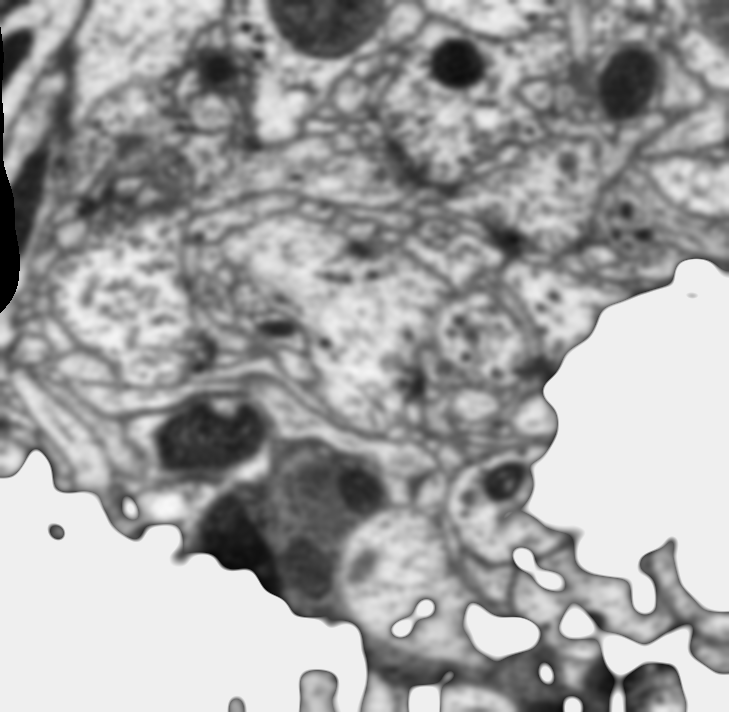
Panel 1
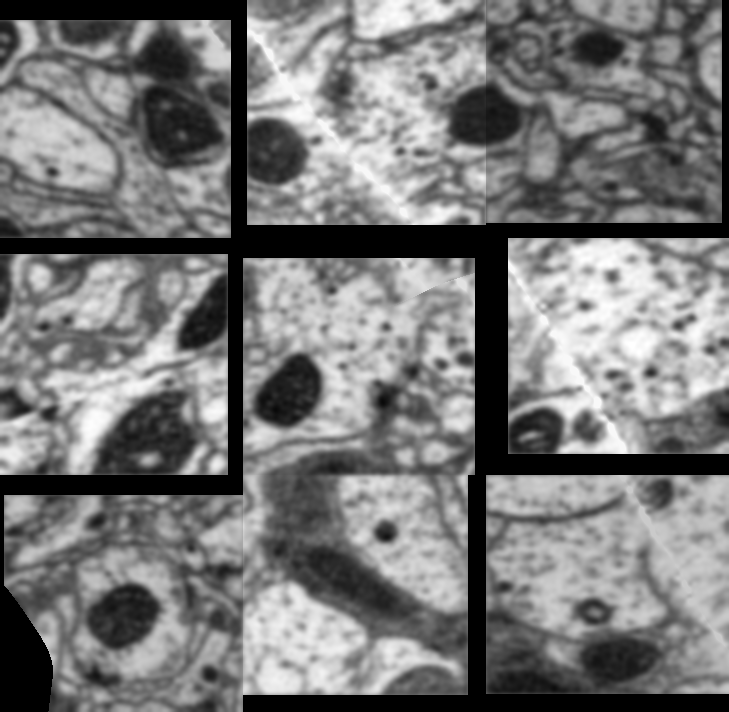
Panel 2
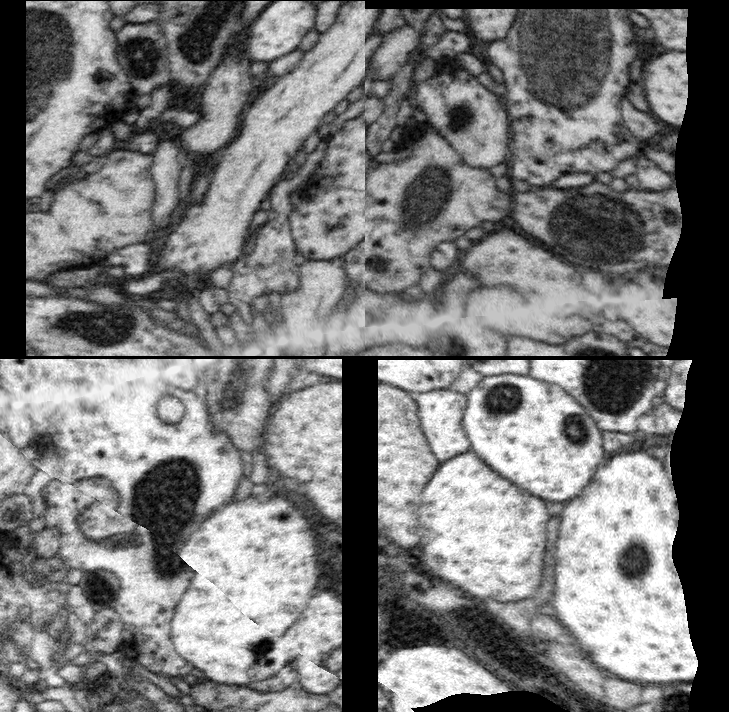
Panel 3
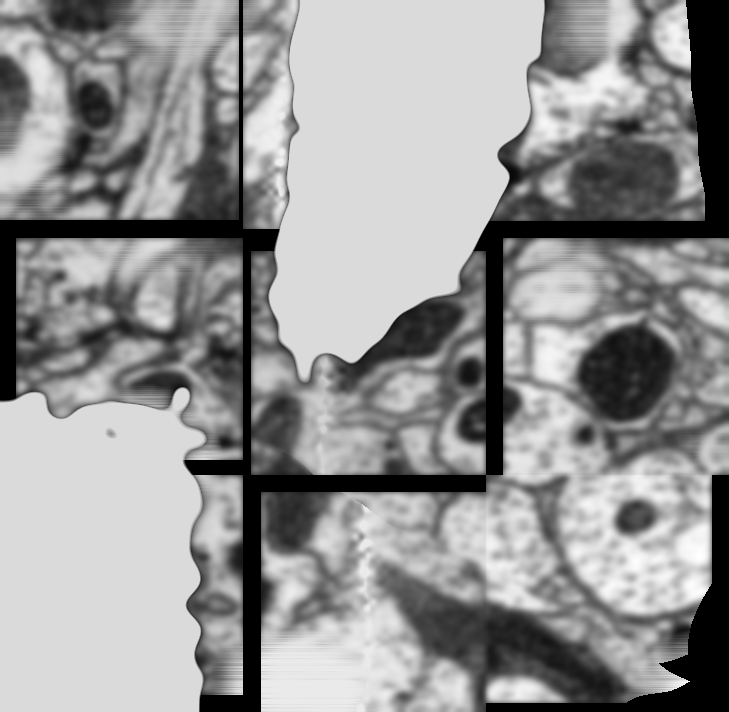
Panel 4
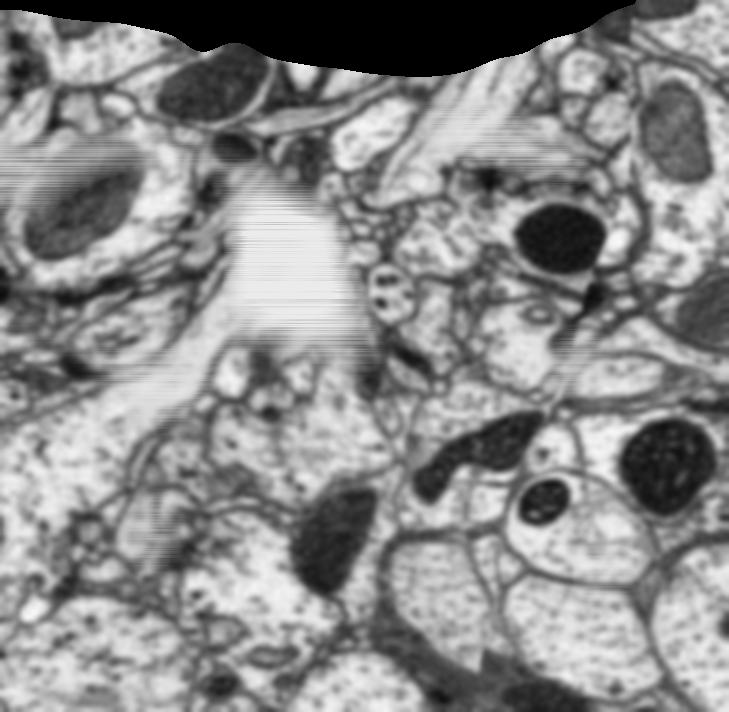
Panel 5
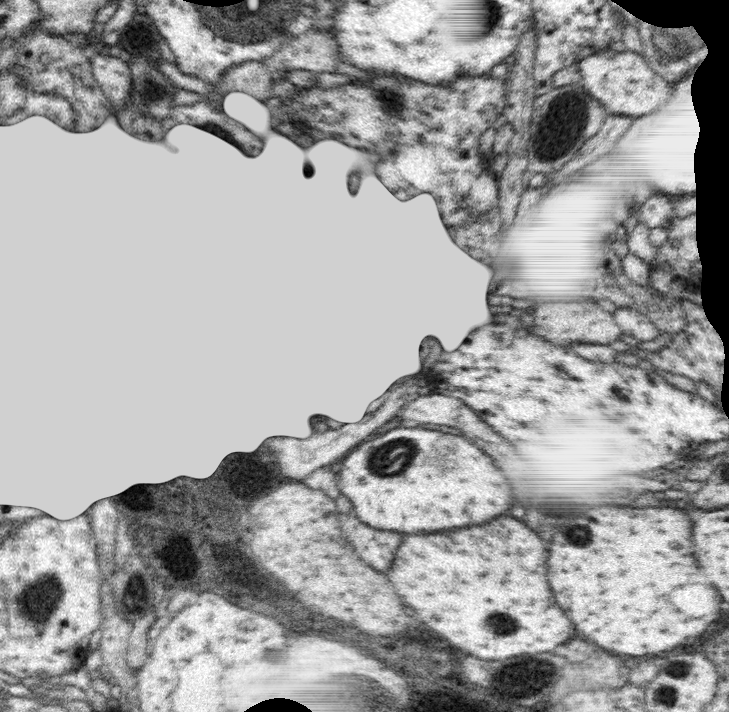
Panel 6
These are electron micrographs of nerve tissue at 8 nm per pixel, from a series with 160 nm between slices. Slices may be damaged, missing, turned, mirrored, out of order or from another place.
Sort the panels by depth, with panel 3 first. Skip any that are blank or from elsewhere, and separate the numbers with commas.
3, 4, 5, 2, 6, 1

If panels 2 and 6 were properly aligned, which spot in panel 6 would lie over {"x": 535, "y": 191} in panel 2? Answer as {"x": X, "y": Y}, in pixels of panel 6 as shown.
{"x": 501, "y": 284}

